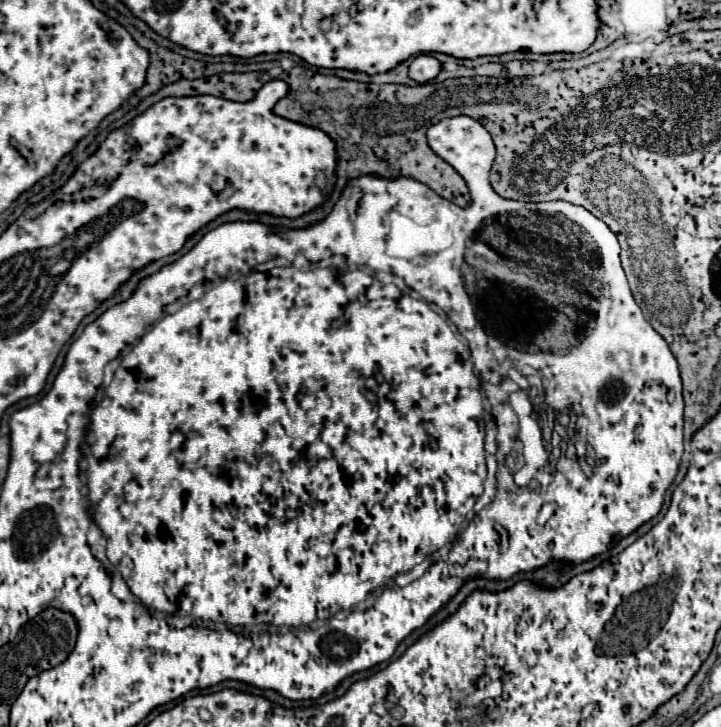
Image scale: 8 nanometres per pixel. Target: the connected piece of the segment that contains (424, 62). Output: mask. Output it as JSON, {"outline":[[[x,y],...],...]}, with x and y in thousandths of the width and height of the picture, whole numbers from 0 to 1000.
{"outline":[[[580,76],[566,92],[566,103],[580,114],[594,114],[610,100],[610,87],[599,76]]]}

